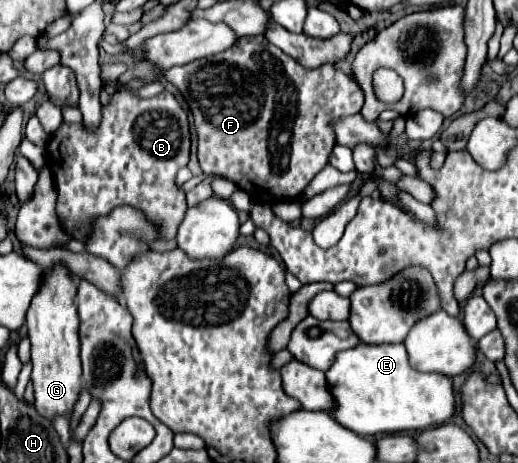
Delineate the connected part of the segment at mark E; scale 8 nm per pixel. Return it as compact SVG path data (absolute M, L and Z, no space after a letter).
M359 343L353 349L341 351L329 371L325 371L331 393L337 401L333 417L347 429L361 437L377 433L399 433L399 431L425 431L447 423L455 413L455 389L451 377L443 373L421 373L411 367L409 353L403 345L365 345Z

